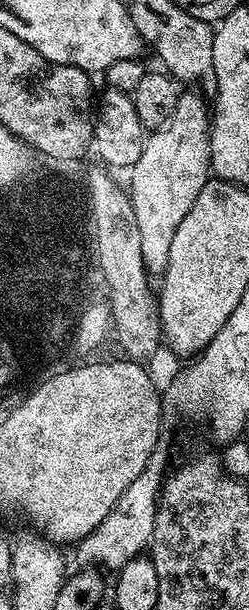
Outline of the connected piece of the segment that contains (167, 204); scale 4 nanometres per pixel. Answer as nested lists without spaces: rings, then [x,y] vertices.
[[[185,89],[178,94],[175,101],[175,113],[159,129],[148,132],[144,140],[142,155],[128,172],[129,183],[127,192],[131,205],[134,207],[136,224],[139,225],[140,244],[142,245],[142,259],[145,270],[150,276],[164,276],[167,257],[171,253],[171,237],[175,237],[175,229],[179,229],[179,221],[187,217],[187,209],[195,205],[195,197],[203,189],[203,185],[211,178],[209,166],[209,129],[211,126],[211,107],[200,95],[200,90]]]

